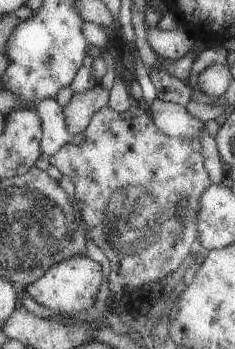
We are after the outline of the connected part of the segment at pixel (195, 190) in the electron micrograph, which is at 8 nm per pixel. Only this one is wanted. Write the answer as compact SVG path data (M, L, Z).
M133 103L128 110L116 112L106 105L91 115L85 139L78 145L65 143L50 156L49 163L74 182L76 203L87 227L89 239L109 259L108 285L112 293L132 293L134 289L156 283L176 271L192 252L200 236L199 210L201 197L213 183L205 168L201 141L192 137L172 137L162 133L148 108Z

